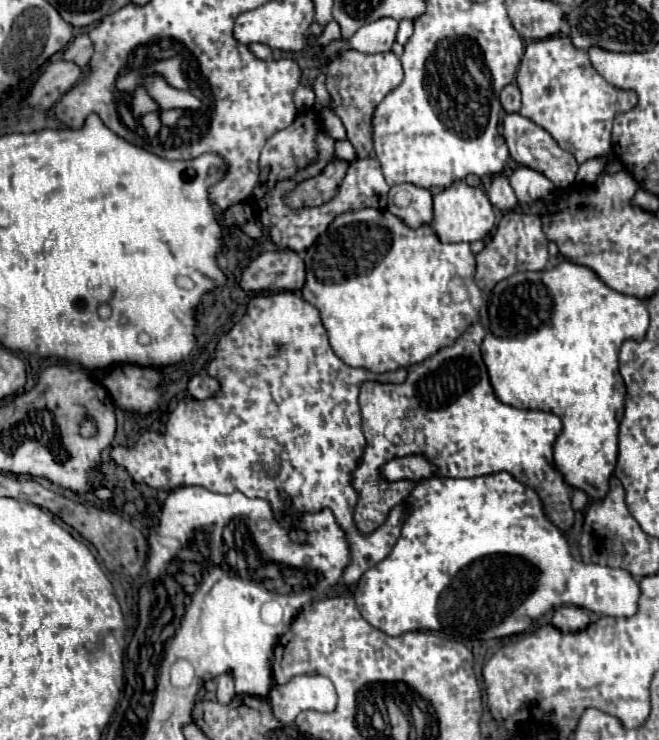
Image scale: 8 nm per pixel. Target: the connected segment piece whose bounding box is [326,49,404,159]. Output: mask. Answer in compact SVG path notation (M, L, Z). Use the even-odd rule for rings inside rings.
M356 49L342 51L334 61L328 63L326 67L326 89L330 93L330 103L334 111L340 115L350 143L356 147L358 159L370 157L370 151L374 147L372 141L372 117L380 101L394 91L402 83L402 65L400 59L388 51L388 53L378 53L378 55L364 55Z

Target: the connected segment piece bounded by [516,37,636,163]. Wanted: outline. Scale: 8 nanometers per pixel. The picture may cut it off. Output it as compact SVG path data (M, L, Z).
M548 37L548 39L540 39L540 41L526 45L526 51L522 57L522 69L518 69L516 85L522 93L520 115L534 121L542 129L546 129L562 149L572 151L572 155L576 157L578 163L592 159L596 155L608 155L612 149L610 135L612 135L614 117L618 113L630 111L636 105L636 93L620 91L620 89L612 87L610 83L606 83L598 75L598 71L592 67L588 53L574 49L568 37Z

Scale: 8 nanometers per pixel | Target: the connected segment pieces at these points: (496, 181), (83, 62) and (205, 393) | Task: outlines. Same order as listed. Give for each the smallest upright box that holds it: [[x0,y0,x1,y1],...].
[[488,173,518,211],[64,33,94,67],[188,377,220,401]]

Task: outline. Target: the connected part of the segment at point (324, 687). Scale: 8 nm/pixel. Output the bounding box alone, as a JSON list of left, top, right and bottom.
[268,675,336,723]

